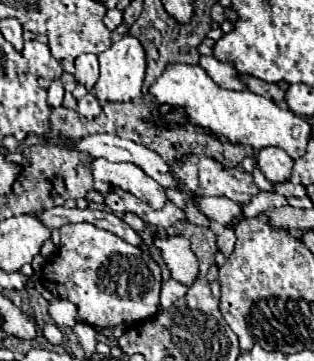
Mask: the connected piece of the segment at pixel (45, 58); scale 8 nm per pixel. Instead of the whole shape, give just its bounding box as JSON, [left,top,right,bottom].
[22,40,62,80]

